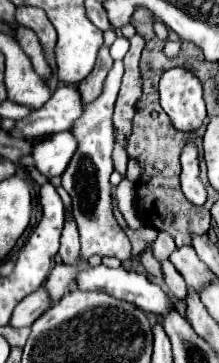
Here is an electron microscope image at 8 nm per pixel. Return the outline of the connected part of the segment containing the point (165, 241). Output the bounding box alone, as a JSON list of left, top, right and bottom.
[152,232,176,262]

